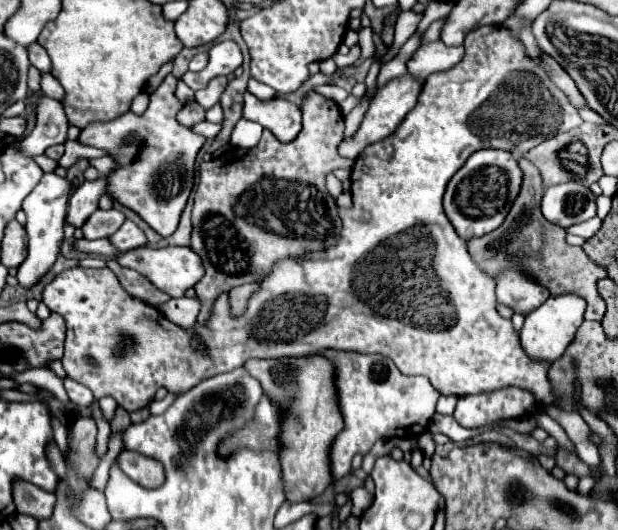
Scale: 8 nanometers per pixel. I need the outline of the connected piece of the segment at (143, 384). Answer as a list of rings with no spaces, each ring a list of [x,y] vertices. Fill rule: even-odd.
[[[483,25],[475,31],[471,31],[467,37],[465,37],[465,57],[461,59],[461,63],[457,63],[455,67],[447,69],[447,71],[439,71],[439,73],[433,73],[429,75],[429,79],[425,81],[425,87],[423,87],[423,93],[415,105],[415,109],[401,121],[401,125],[395,129],[395,133],[391,133],[387,139],[379,141],[379,143],[373,143],[369,147],[363,149],[363,153],[355,159],[353,163],[353,169],[351,169],[351,195],[353,195],[353,207],[349,209],[343,209],[339,207],[339,217],[343,221],[343,229],[341,229],[341,237],[339,237],[339,243],[335,243],[335,247],[327,247],[323,251],[311,251],[309,255],[303,255],[299,259],[281,259],[275,269],[271,269],[271,275],[265,275],[263,281],[259,283],[259,289],[251,293],[251,299],[247,303],[247,309],[243,315],[233,315],[231,313],[231,307],[229,307],[229,293],[221,293],[217,297],[217,301],[213,303],[213,311],[207,319],[207,325],[201,325],[201,323],[195,323],[193,329],[185,329],[185,327],[179,327],[179,325],[173,325],[171,321],[165,319],[165,315],[155,309],[153,305],[141,301],[139,297],[133,297],[129,295],[119,279],[113,275],[111,269],[85,269],[85,267],[75,267],[75,269],[67,269],[63,271],[61,275],[57,275],[57,279],[53,283],[49,283],[43,291],[43,303],[63,315],[65,319],[65,325],[67,325],[67,339],[65,339],[65,355],[63,355],[63,369],[67,371],[67,377],[75,379],[77,383],[89,387],[95,395],[95,399],[99,401],[101,397],[113,397],[117,401],[119,407],[123,407],[127,413],[133,413],[133,411],[139,411],[139,409],[145,409],[159,387],[165,387],[169,393],[173,395],[179,395],[179,393],[185,393],[189,391],[191,387],[195,387],[199,381],[207,379],[207,377],[213,377],[217,373],[225,373],[225,371],[231,371],[235,367],[241,367],[247,359],[279,359],[279,357],[301,357],[301,355],[307,355],[307,353],[317,353],[317,351],[323,351],[323,349],[341,349],[341,351],[357,351],[357,353],[367,353],[367,355],[373,355],[373,353],[379,353],[383,357],[389,357],[393,359],[393,363],[397,365],[397,369],[403,373],[403,375],[423,375],[431,381],[431,385],[441,393],[441,395],[459,395],[459,397],[465,397],[465,395],[475,395],[475,393],[487,393],[487,391],[495,391],[495,389],[501,389],[501,387],[509,387],[509,385],[515,385],[515,387],[523,387],[523,389],[529,389],[533,391],[533,395],[537,397],[537,401],[545,407],[557,403],[557,393],[553,391],[549,379],[547,379],[547,371],[551,367],[551,363],[543,363],[543,361],[535,361],[531,359],[521,343],[519,343],[519,335],[517,331],[513,329],[513,323],[503,319],[495,305],[495,281],[485,273],[485,271],[479,271],[479,267],[475,267],[469,251],[467,251],[467,243],[457,235],[457,231],[453,229],[453,225],[449,223],[445,211],[443,211],[443,193],[445,193],[445,187],[447,183],[451,181],[451,177],[465,165],[465,161],[469,159],[471,153],[475,153],[477,149],[487,149],[487,147],[493,147],[493,149],[505,149],[505,151],[511,151],[515,157],[521,157],[525,155],[529,149],[537,147],[539,143],[551,139],[553,135],[559,135],[559,133],[565,133],[565,131],[571,131],[575,127],[579,127],[583,121],[577,113],[577,109],[569,103],[569,99],[563,95],[563,91],[559,91],[555,87],[555,83],[551,83],[549,75],[535,63],[529,59],[523,43],[519,39],[515,39],[505,27],[501,25]],[[193,335],[197,335],[197,339],[201,339],[201,343],[205,345],[201,351],[195,351],[191,347],[191,341],[193,341]]]

